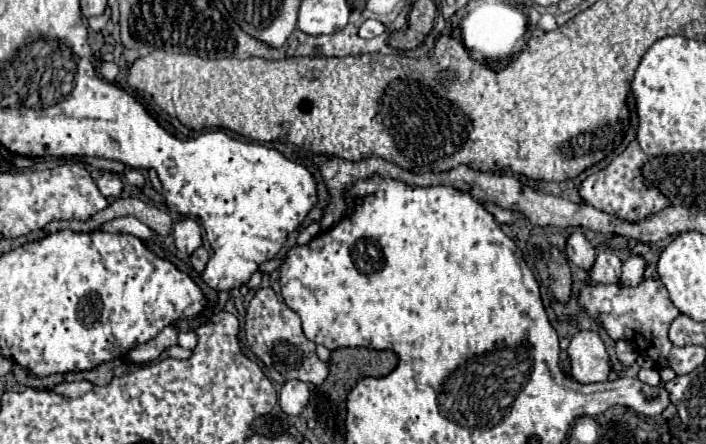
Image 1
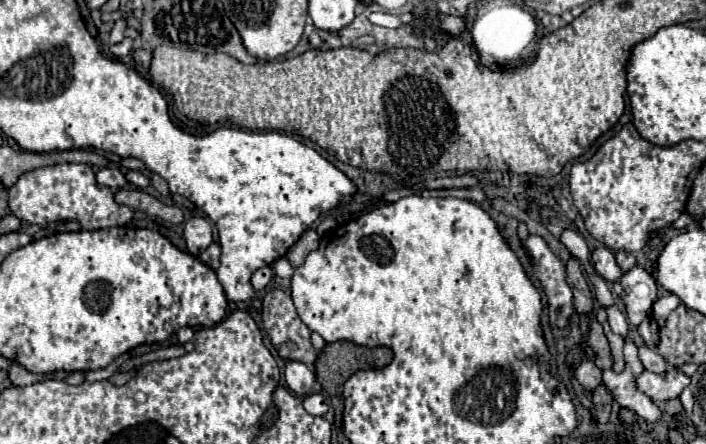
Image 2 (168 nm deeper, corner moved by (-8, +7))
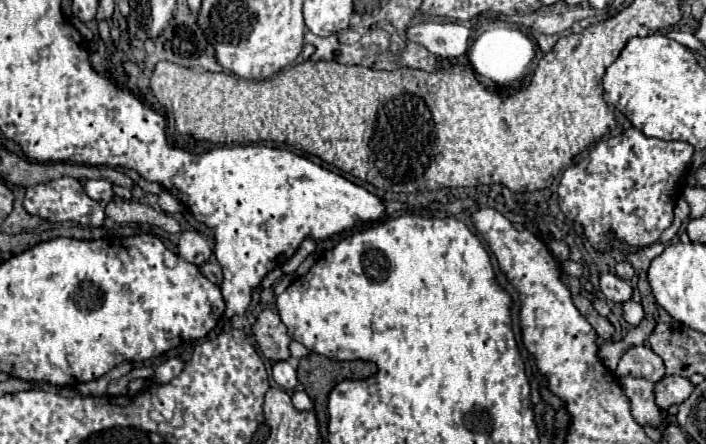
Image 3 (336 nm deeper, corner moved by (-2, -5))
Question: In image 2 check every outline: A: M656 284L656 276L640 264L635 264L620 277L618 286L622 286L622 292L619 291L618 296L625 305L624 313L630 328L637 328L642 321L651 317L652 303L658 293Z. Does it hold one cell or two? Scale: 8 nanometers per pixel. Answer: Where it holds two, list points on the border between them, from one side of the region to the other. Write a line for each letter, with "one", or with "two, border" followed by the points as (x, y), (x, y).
A: one

